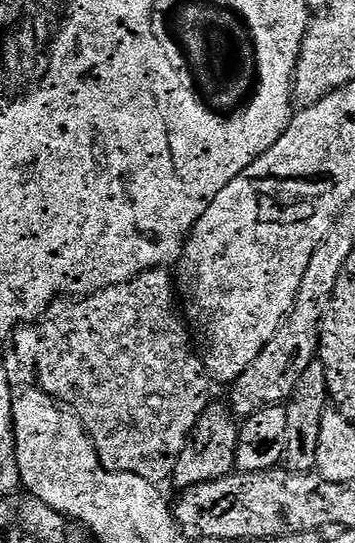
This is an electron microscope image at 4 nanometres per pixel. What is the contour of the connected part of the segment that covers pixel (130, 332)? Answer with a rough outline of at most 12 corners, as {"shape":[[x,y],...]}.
{"shape":[[171,277],[18,340],[109,472],[169,481],[211,399]]}

